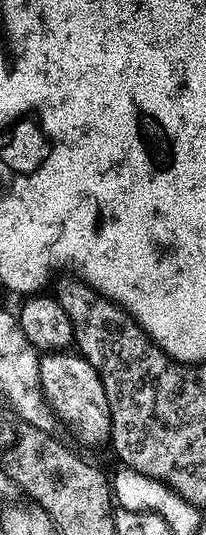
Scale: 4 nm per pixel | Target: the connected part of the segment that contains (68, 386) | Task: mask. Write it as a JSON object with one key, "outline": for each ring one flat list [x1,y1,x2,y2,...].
{"outline":[[53,351,38,359,38,387,52,411,72,430,72,435,88,447,108,443,112,434,112,413,100,374,79,353]]}

